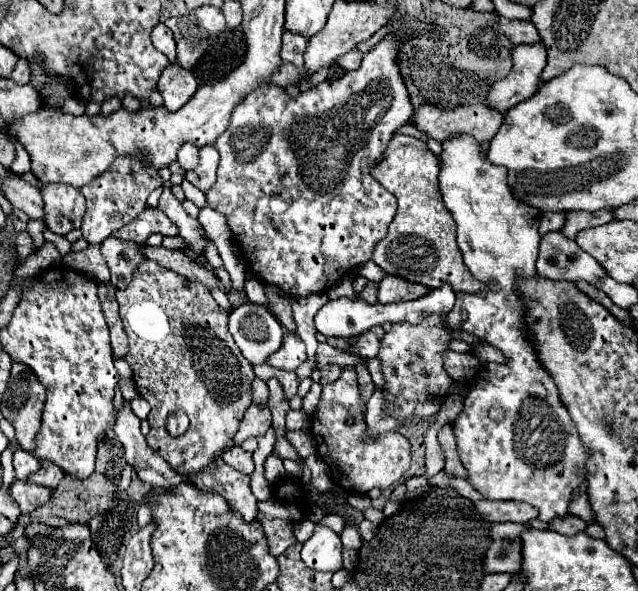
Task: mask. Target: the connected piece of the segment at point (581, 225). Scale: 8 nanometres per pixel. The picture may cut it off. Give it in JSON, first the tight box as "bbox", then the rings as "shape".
{"bbox":[563,210,615,238],"shape":[[[597,210],[597,212],[567,212],[563,234],[575,238],[577,232],[606,224],[615,218],[615,210]]]}

